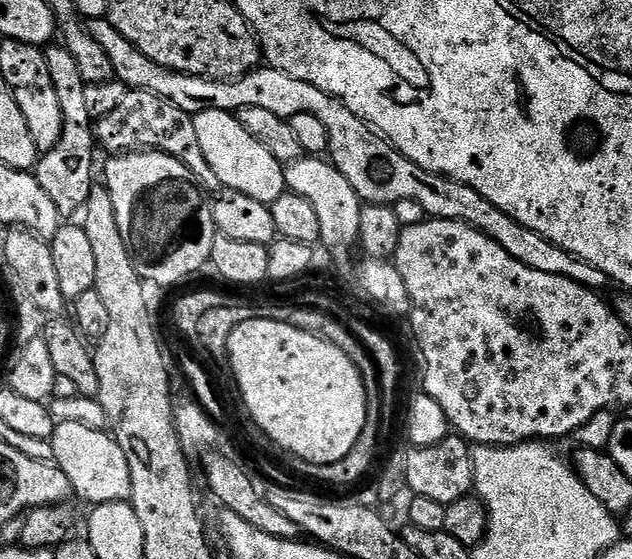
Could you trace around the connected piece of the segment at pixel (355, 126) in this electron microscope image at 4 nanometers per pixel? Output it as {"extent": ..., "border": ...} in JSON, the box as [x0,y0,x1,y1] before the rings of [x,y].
{"extent":[87,17,611,292],"border":[[[108,17],[88,19],[87,29],[92,38],[103,44],[103,52],[111,56],[111,64],[115,64],[117,73],[116,81],[131,90],[146,90],[163,100],[171,100],[175,108],[183,108],[183,112],[191,115],[212,110],[236,112],[243,108],[263,108],[275,116],[289,119],[291,116],[299,116],[299,112],[311,112],[311,116],[316,116],[327,127],[329,154],[333,165],[339,168],[339,172],[343,172],[343,176],[347,176],[347,181],[351,188],[355,188],[362,203],[392,206],[399,200],[419,200],[430,219],[446,218],[452,222],[467,223],[495,240],[499,248],[503,248],[503,252],[511,252],[511,256],[527,264],[527,268],[535,268],[535,272],[563,276],[567,280],[583,284],[588,290],[598,292],[604,291],[605,285],[610,285],[611,279],[602,270],[595,268],[595,264],[575,257],[571,252],[551,244],[551,240],[539,236],[539,232],[519,224],[511,216],[507,216],[507,212],[495,208],[491,200],[479,196],[475,188],[465,186],[454,178],[444,178],[442,174],[433,174],[430,170],[419,168],[419,164],[403,156],[373,127],[355,116],[355,112],[351,112],[347,104],[315,88],[315,84],[307,84],[307,80],[295,80],[295,76],[287,76],[287,72],[279,72],[268,64],[258,66],[242,78],[204,78],[184,74],[163,64],[155,64],[151,56],[139,52],[137,45],[127,40],[127,36],[123,36],[123,32],[119,32],[119,28],[115,28]]]}

